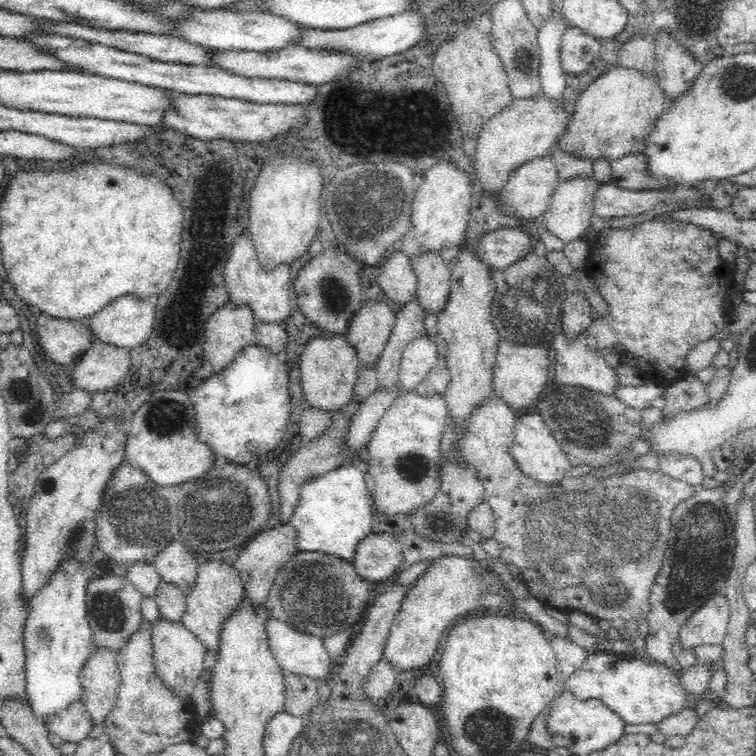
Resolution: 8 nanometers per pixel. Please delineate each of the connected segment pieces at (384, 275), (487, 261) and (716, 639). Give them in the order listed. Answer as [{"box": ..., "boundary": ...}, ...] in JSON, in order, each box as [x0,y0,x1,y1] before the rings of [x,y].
[{"box":[378,249,417,306],"boundary":[[[398,249],[390,251],[390,258],[380,268],[378,286],[388,300],[405,306],[417,292],[417,277],[412,269],[410,258]]]},{"box":[472,227,533,275],"boundary":[[[506,227],[493,230],[482,236],[472,251],[474,251],[474,257],[478,261],[482,261],[482,264],[486,265],[493,275],[496,271],[508,268],[533,250],[526,231]]]},{"box":[679,592,730,650],"boundary":[[[724,592],[715,594],[692,618],[679,634],[684,650],[695,650],[701,645],[721,645],[727,636],[730,609]]]}]

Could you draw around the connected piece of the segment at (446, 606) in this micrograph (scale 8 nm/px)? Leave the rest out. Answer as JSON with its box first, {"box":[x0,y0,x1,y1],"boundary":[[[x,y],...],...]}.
{"box":[382,556,507,676],"boundary":[[[456,556],[434,559],[405,596],[386,638],[382,660],[402,676],[408,670],[422,668],[431,662],[441,638],[457,620],[485,611],[507,611],[494,575],[497,574],[477,560]]]}

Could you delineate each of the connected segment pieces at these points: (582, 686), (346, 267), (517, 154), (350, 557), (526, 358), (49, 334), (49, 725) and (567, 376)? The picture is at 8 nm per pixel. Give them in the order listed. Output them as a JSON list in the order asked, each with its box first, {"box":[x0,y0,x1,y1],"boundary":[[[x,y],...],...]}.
[{"box":[561,651,696,724],"boundary":[[[591,651],[581,668],[571,674],[561,689],[568,688],[578,701],[602,700],[627,724],[657,724],[667,716],[687,709],[692,696],[696,696],[682,687],[682,673],[681,668],[658,663],[652,658],[630,658],[616,662],[616,656],[612,654]]]},{"box":[293,247,365,337],"boundary":[[[338,247],[326,249],[317,257],[310,259],[298,272],[293,291],[293,301],[300,307],[300,312],[314,328],[324,330],[325,336],[338,337],[346,334],[349,322],[356,311],[362,307],[362,292],[365,281],[362,268],[354,264],[346,253]]]},{"box":[476,91,571,194],"boundary":[[[545,91],[530,98],[515,98],[481,130],[476,148],[476,175],[486,191],[495,194],[518,166],[549,154],[570,122],[571,106],[564,98],[550,98]]]},{"box":[290,465,374,562],"boundary":[[[342,465],[337,469],[328,471],[321,477],[315,478],[309,484],[301,488],[301,499],[297,509],[290,519],[290,526],[294,529],[294,544],[298,547],[298,552],[316,552],[334,555],[343,561],[352,562],[354,560],[358,543],[372,534],[374,507],[370,504],[370,482],[367,474],[363,473],[355,465]]]},{"box":[493,340,548,413],"boundary":[[[499,340],[498,352],[493,368],[493,396],[506,402],[517,413],[527,412],[528,406],[542,396],[542,390],[548,382],[548,348],[542,345],[526,346]]]},{"box":[36,314,92,366],"boundary":[[[44,314],[39,316],[36,322],[38,344],[42,346],[45,358],[50,358],[54,366],[72,365],[88,350],[92,336],[85,320],[59,321]]]},{"box":[43,699,94,742],"boundary":[[[80,699],[68,704],[68,708],[64,710],[52,712],[43,722],[48,732],[60,736],[64,742],[80,742],[94,728]]]},{"box":[551,332,620,397],"boundary":[[[561,332],[551,346],[555,349],[554,380],[564,386],[578,385],[607,397],[617,397],[620,384],[615,369],[607,363],[607,358],[590,350],[587,345],[587,333],[580,333],[579,337],[568,345],[564,333]]]}]

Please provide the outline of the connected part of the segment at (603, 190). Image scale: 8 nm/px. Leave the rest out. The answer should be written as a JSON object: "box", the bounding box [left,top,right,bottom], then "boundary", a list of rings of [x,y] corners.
{"box":[592,182,703,218],"boundary":[[[610,182],[600,184],[592,197],[593,215],[600,216],[600,218],[637,216],[651,210],[659,203],[670,201],[680,203],[681,201],[703,200],[700,193],[689,185],[682,185],[674,189],[672,193],[670,191],[626,190]]]}

